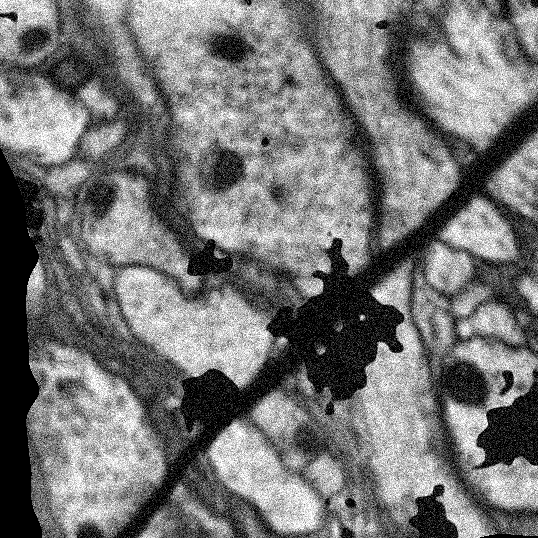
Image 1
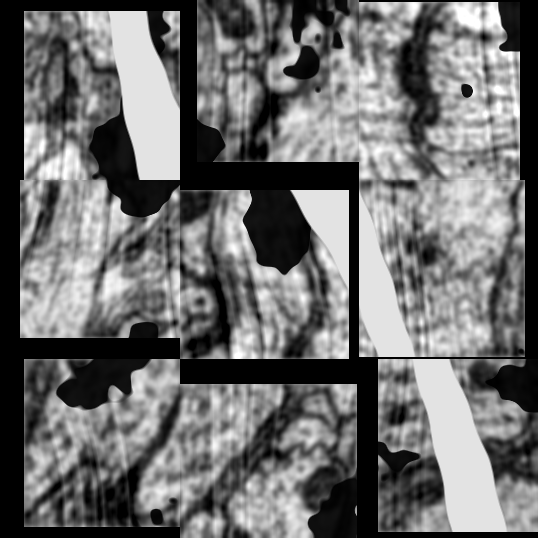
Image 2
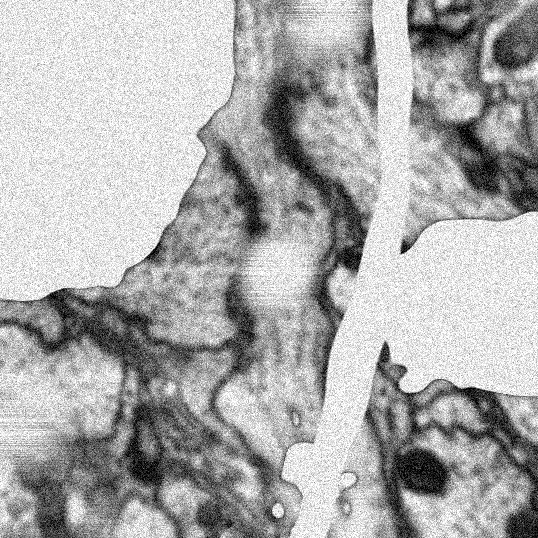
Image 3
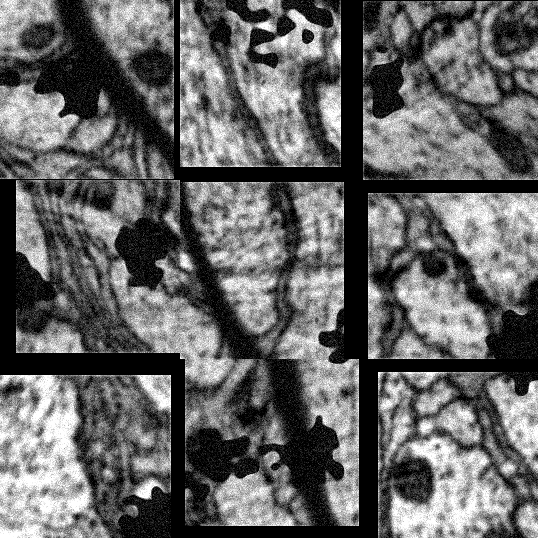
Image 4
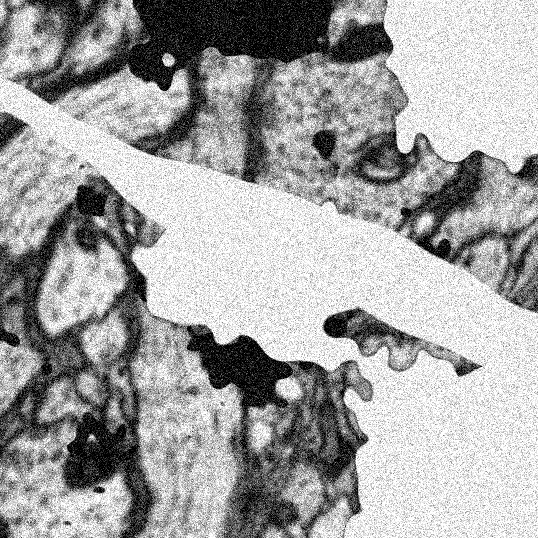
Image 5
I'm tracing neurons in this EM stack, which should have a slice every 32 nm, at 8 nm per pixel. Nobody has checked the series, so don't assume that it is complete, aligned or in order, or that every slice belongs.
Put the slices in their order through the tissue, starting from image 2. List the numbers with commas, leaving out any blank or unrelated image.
2, 3, 1, 4, 5

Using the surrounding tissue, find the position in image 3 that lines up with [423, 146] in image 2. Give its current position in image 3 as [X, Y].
[242, 341]

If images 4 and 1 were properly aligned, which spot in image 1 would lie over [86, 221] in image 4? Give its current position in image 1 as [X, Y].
[84, 238]

